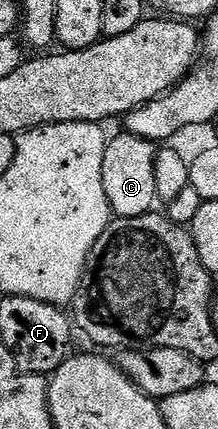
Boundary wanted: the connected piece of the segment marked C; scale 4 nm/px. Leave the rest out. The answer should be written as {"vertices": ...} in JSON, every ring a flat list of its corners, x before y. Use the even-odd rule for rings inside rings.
{"vertices":[[120,134,108,141,103,154,103,190,107,190,107,202,112,215,130,220,136,216,147,216,158,203,156,192,156,158,158,145,152,140,138,136]]}

